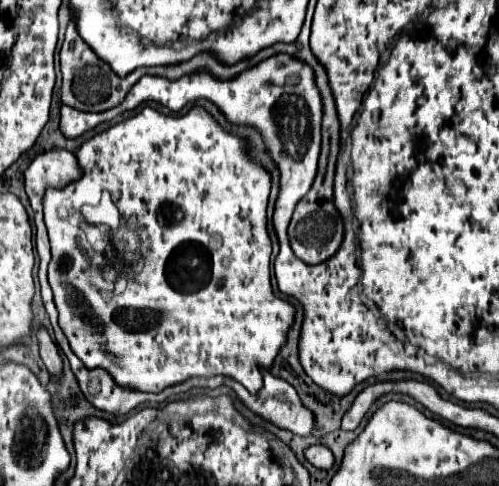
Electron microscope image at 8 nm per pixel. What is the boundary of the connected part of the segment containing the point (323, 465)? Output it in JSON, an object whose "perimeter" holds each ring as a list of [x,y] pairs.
{"perimeter":[[[312,445],[304,453],[306,453],[306,459],[318,469],[330,469],[334,465],[334,455],[324,445]]]}

